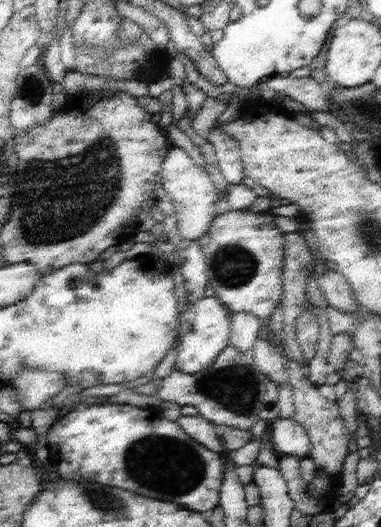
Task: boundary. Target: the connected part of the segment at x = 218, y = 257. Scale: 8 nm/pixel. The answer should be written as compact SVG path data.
M230 210L218 215L206 234L209 242L203 248L208 265L209 284L233 313L250 312L267 320L274 308L282 302L283 254L285 254L285 233L278 224L269 220L265 213L248 212L248 210Z

